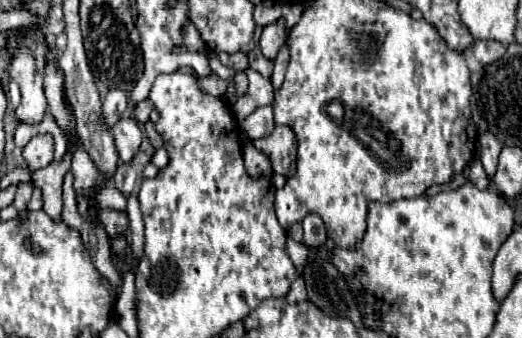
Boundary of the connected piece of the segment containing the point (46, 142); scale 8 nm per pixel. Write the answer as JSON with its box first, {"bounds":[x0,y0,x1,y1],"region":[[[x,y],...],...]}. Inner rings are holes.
{"bounds":[23,134,53,172],"region":[[[39,134],[37,138],[31,138],[29,144],[23,148],[23,158],[25,158],[29,170],[33,170],[33,172],[51,164],[51,160],[53,160],[53,136]]]}

